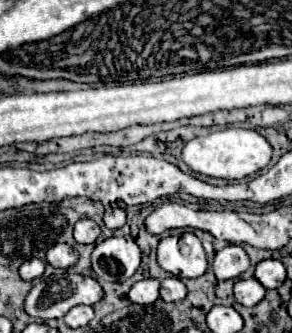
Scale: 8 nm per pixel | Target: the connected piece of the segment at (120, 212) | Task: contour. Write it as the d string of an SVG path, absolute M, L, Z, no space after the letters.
M114 207L112 211L104 213L104 225L106 225L108 229L118 229L118 227L122 227L124 223L126 223L126 213L124 213L124 209Z

